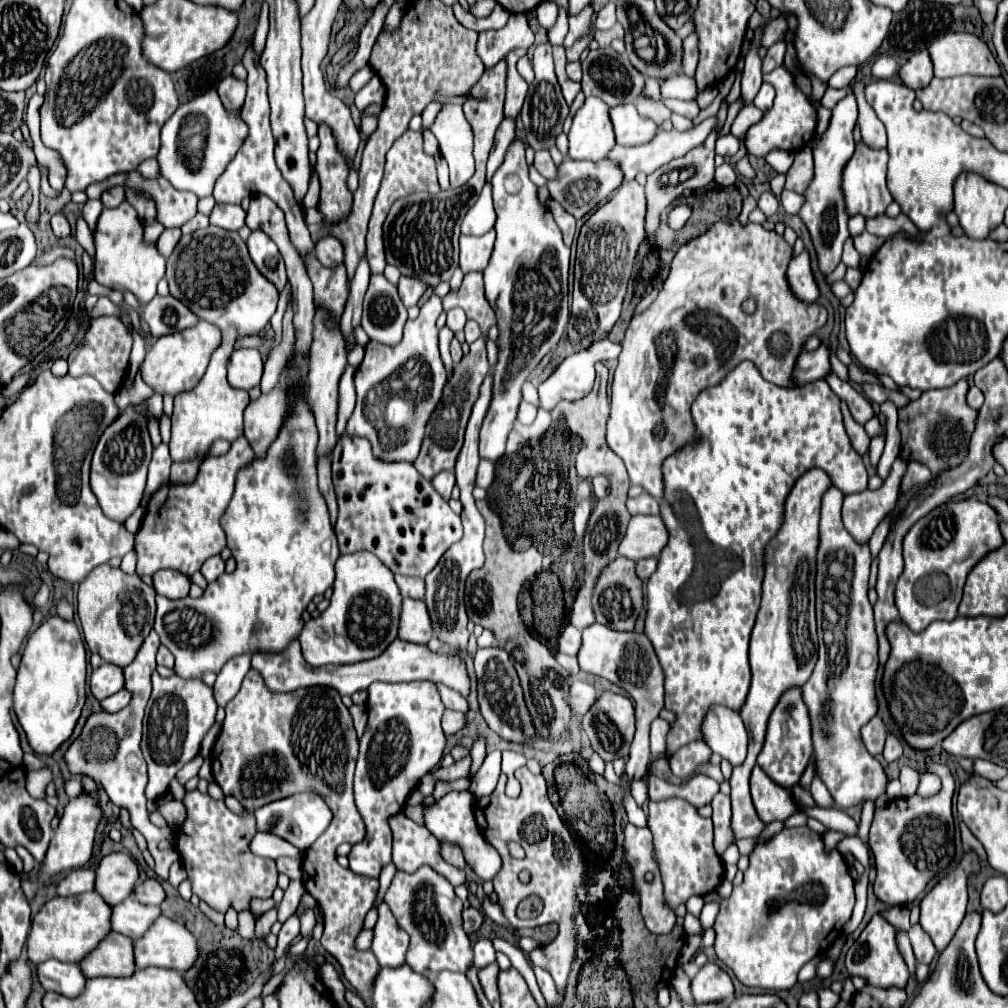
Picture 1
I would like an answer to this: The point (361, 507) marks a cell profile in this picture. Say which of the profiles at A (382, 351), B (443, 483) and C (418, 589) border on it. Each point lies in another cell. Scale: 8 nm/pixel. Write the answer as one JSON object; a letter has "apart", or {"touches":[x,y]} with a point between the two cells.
{"A":{"touches":[372,452]},"B":{"touches":[437,492]},"C":{"touches":[409,575]}}

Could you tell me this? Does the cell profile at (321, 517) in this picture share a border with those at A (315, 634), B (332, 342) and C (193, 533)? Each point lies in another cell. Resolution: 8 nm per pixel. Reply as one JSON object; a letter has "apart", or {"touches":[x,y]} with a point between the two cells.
{"A":{"touches":[334,571]},"B":{"touches":[314,419]},"C":{"touches":[230,500]}}

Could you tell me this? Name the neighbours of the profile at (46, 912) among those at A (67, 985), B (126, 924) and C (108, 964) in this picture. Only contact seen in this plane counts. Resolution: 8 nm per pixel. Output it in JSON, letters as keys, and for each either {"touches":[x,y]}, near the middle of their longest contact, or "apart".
{"A":{"touches":[59,960]},"B":{"touches":[110,919]},"C":{"touches":[97,947]}}

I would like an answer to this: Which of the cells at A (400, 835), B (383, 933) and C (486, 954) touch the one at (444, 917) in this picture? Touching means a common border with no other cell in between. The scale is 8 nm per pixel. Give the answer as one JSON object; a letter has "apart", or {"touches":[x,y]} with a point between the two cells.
{"A":{"touches":[432,869]},"B":{"touches":[400,927]},"C":{"touches":[473,954]}}

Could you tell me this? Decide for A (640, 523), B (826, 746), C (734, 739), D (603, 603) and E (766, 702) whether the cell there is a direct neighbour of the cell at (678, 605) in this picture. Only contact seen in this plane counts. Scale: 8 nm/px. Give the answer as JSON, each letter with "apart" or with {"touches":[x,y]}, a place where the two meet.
{"A":{"touches":[668,534]},"B":{"touches":[838,489]},"C":{"touches":[708,711]},"D":{"touches":[644,602]},"E":{"touches":[764,574]}}

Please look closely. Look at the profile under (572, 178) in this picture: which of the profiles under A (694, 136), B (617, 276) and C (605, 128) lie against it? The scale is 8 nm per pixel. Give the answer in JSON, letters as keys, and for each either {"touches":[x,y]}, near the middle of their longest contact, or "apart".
{"A":{"touches":[619,166]},"B":{"touches":[609,195]},"C":{"touches":[587,160]}}

